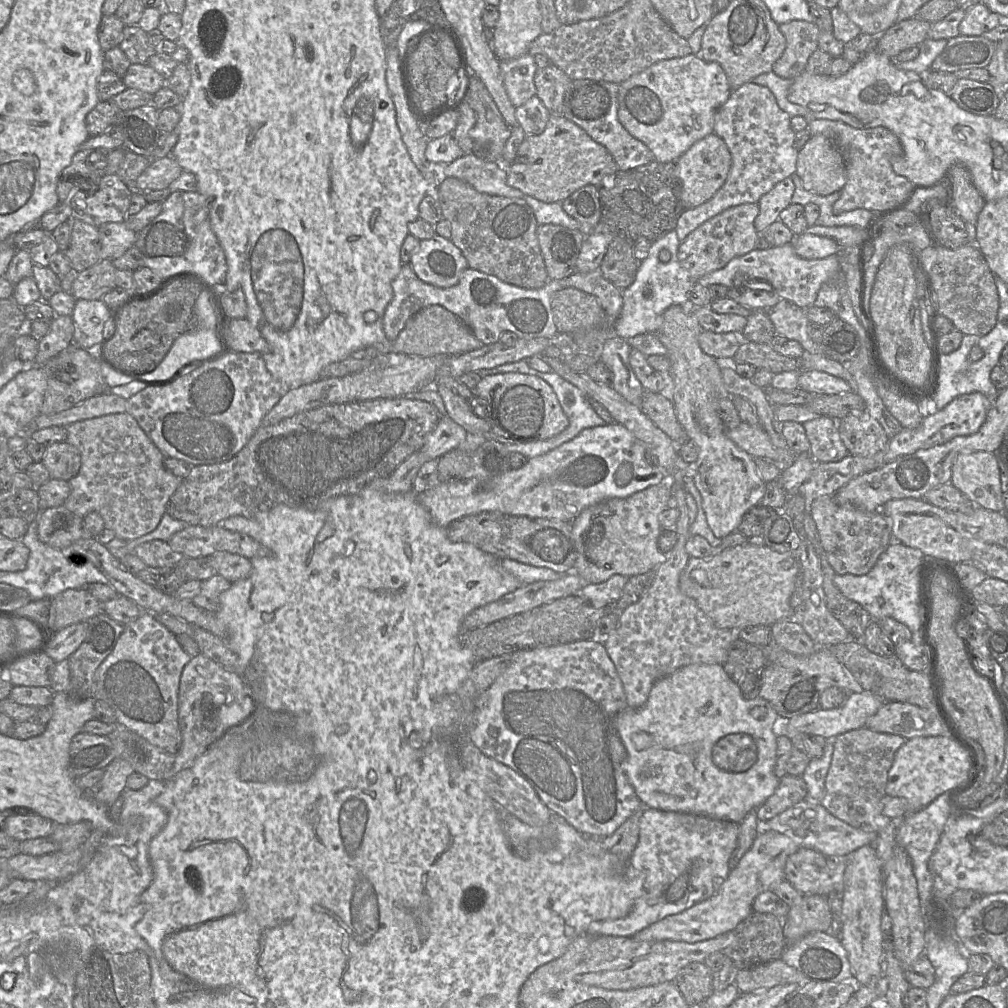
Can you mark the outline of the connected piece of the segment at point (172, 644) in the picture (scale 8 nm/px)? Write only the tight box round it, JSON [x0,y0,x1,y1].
[94,612,191,754]

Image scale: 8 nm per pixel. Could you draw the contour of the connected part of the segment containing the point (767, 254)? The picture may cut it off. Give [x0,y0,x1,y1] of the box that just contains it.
[696,244,841,308]

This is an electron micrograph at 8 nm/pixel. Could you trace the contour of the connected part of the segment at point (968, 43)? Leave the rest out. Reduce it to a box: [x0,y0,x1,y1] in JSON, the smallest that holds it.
[931,35,998,73]

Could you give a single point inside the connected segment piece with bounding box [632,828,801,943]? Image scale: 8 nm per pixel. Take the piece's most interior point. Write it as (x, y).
(761, 868)

